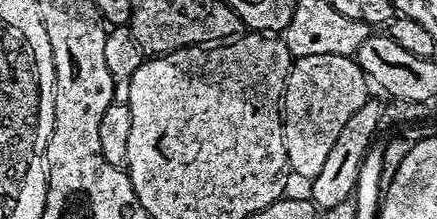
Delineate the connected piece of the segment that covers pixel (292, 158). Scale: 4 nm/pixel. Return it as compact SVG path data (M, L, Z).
M314 55L295 59L287 81L283 85L281 114L287 165L304 181L310 181L321 173L329 158L329 149L337 142L345 121L369 98L369 79L350 55Z

